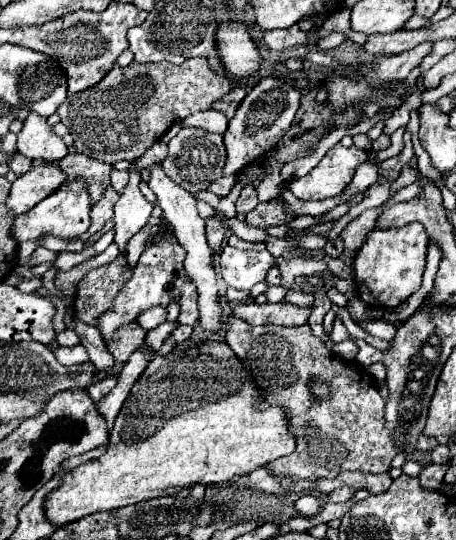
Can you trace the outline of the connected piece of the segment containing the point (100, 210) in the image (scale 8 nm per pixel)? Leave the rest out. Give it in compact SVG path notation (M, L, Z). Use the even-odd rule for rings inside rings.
M109 185L106 189L106 193L102 195L102 201L98 201L96 207L92 207L92 213L90 213L90 227L88 227L88 233L80 235L78 239L80 241L88 241L96 231L100 231L100 227L104 227L104 223L108 219L113 219L114 217L114 203L118 201L118 193L112 189L112 186Z

